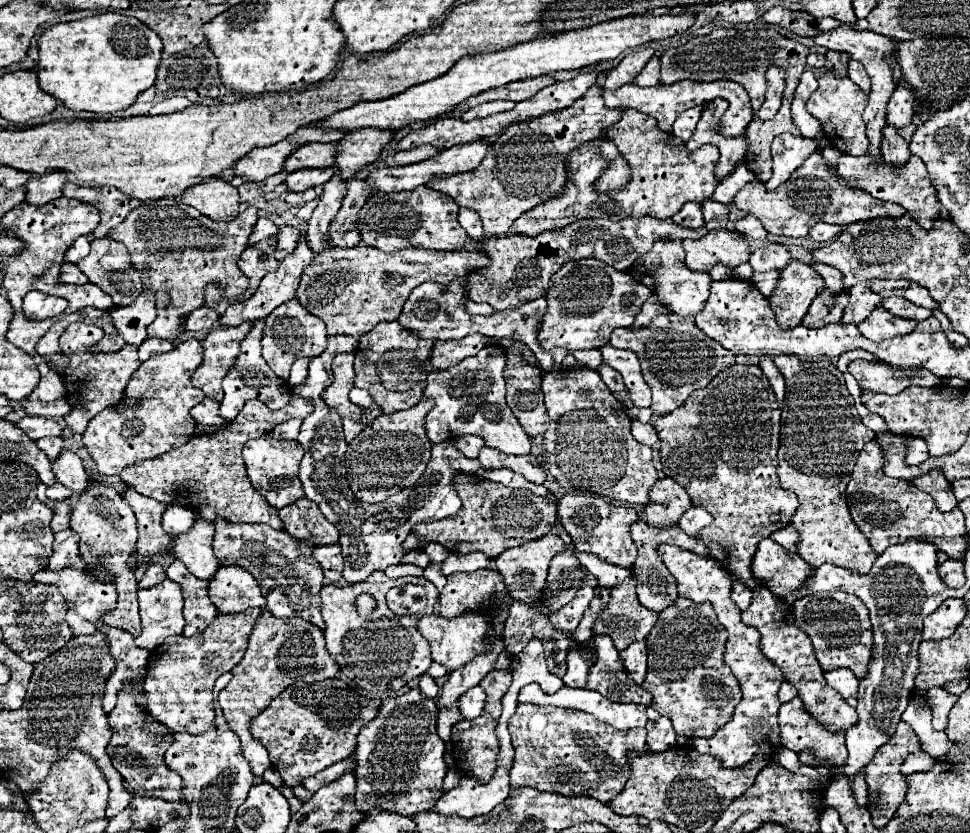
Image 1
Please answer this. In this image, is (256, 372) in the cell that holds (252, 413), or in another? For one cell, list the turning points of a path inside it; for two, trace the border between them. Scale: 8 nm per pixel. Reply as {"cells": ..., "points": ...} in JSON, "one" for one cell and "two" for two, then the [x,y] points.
{"cells":"two","points":[[229,422],[237,419],[240,411],[249,400],[261,401],[266,407],[278,410],[288,405],[292,395]]}

